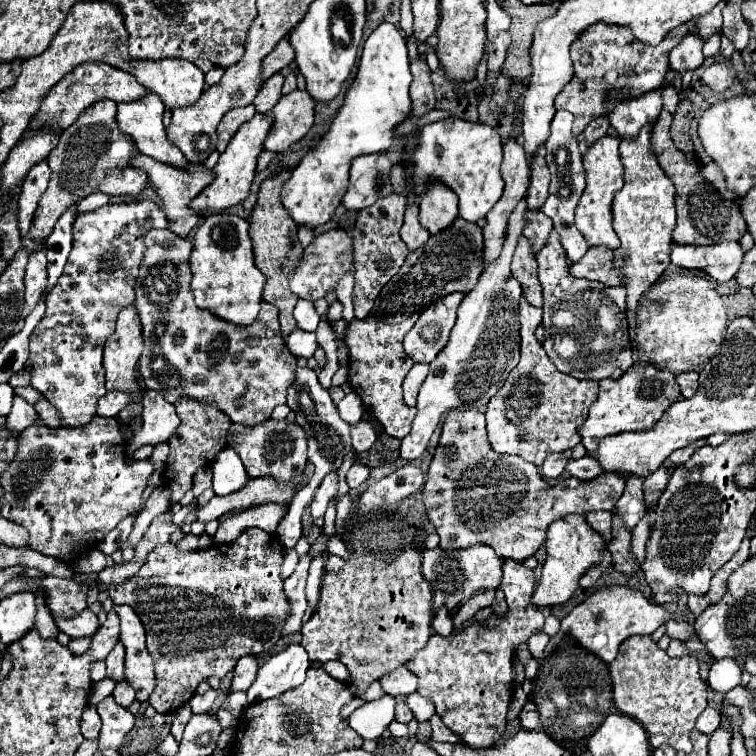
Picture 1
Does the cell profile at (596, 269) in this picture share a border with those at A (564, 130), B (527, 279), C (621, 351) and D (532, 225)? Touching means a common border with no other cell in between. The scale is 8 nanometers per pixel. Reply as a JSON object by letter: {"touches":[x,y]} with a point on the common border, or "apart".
{"A":{"touches":[582,258]},"B":"apart","C":{"touches":[592,280]},"D":"apart"}

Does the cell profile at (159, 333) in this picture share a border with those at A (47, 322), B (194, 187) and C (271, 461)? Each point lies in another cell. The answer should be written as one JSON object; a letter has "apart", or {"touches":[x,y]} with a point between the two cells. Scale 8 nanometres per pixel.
{"A":{"touches":[141,259]},"B":{"touches":[178,234]},"C":{"touches":[250,425]}}

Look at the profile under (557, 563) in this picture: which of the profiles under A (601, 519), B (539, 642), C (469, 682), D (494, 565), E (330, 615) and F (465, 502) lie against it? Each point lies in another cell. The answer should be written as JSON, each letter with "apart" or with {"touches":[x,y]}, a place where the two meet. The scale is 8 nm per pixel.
{"A":{"touches":[594,529]},"B":"apart","C":{"touches":[533,593]},"D":"apart","E":"apart","F":{"touches":[557,519]}}

